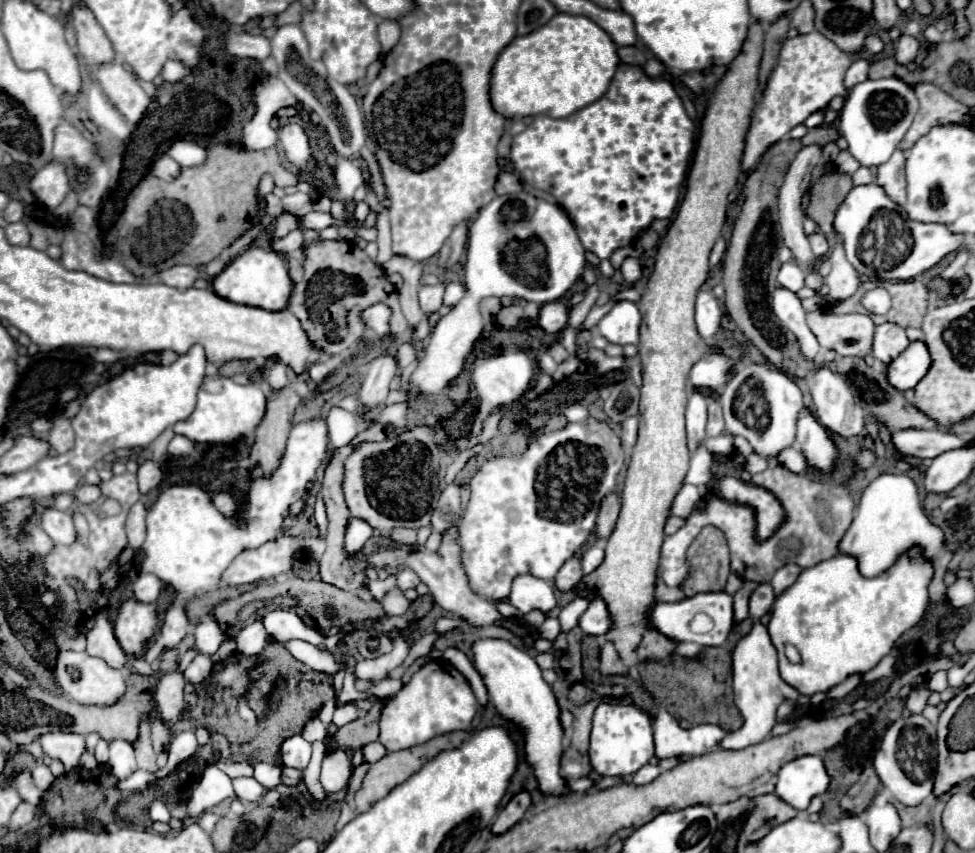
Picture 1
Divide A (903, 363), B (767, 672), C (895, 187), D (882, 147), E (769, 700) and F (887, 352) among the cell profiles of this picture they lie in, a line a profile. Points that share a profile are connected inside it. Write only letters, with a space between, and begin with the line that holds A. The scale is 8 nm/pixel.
A
B E
C
D
F

